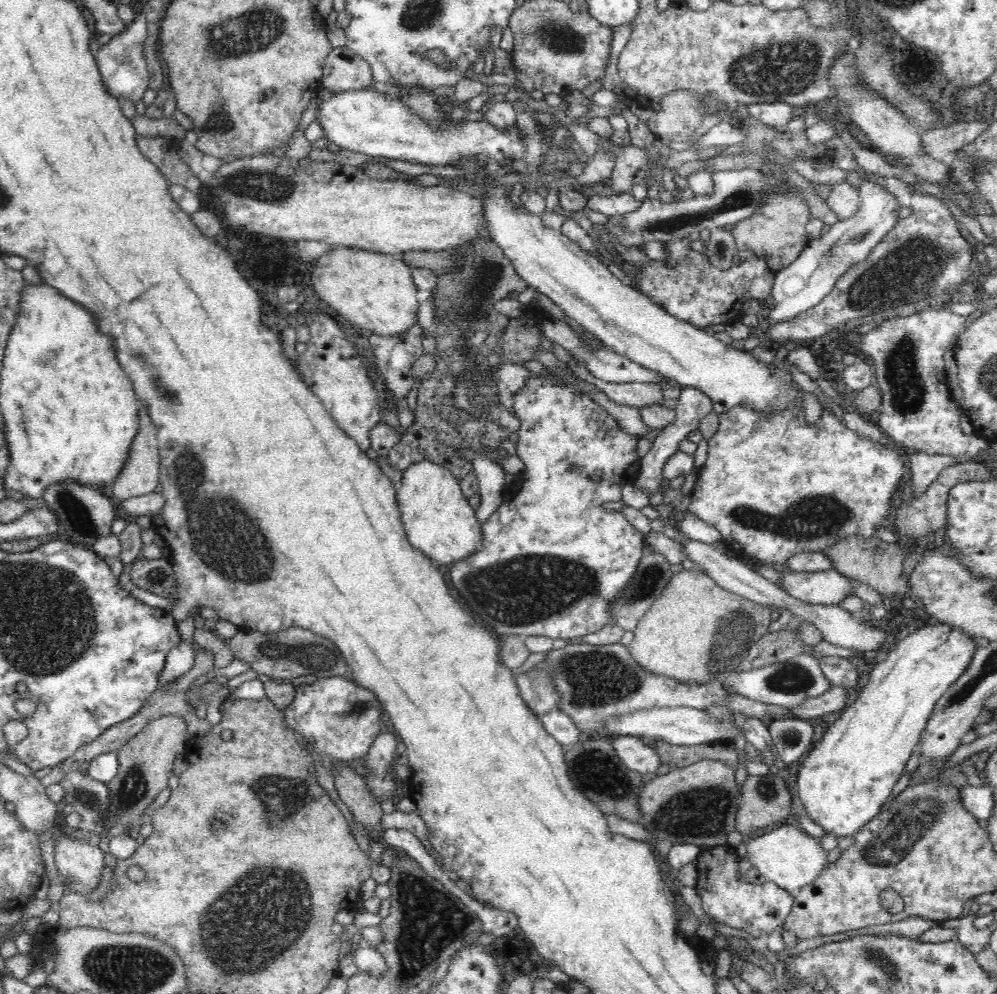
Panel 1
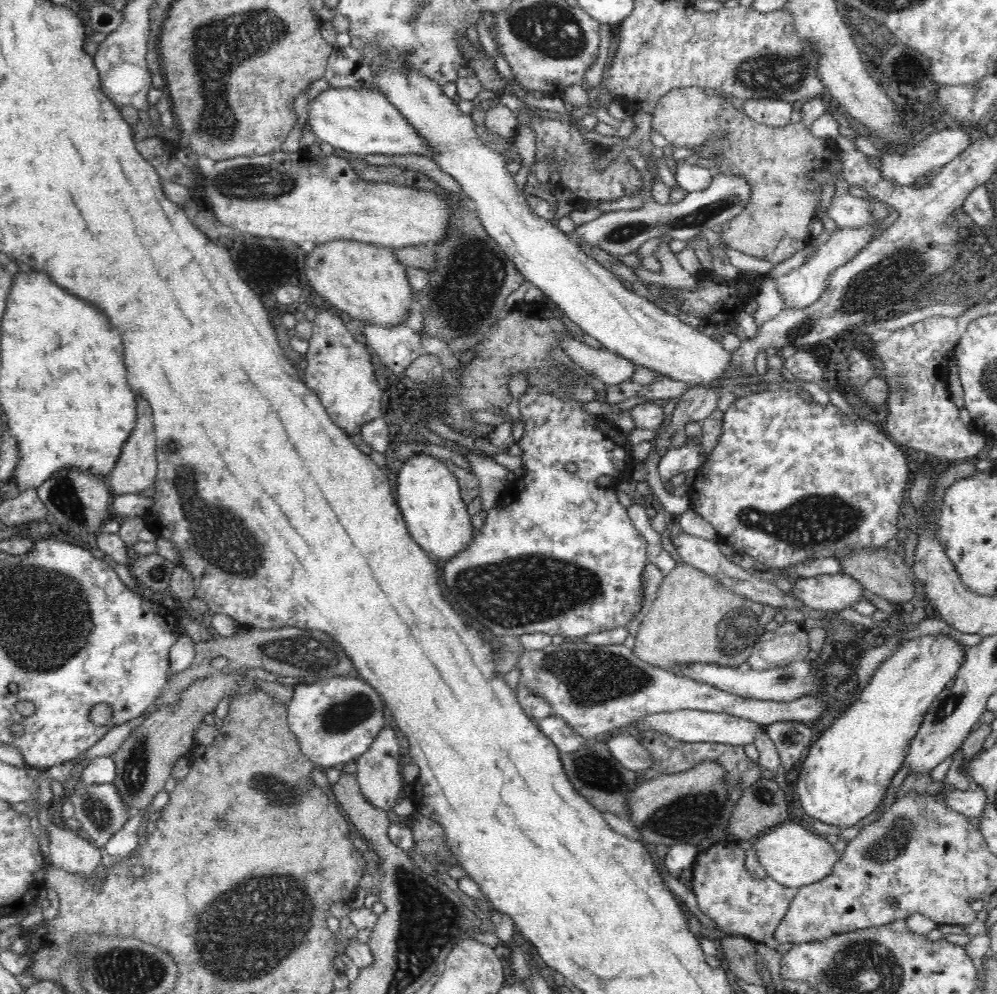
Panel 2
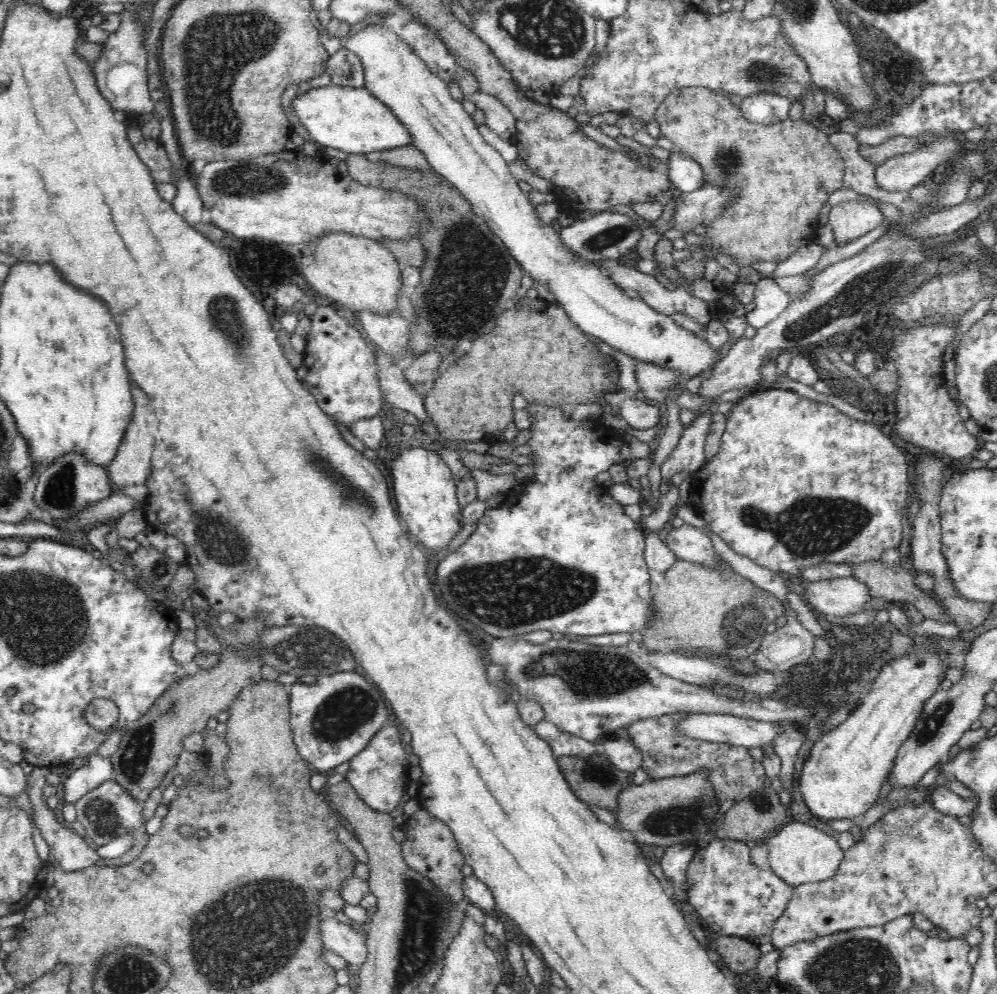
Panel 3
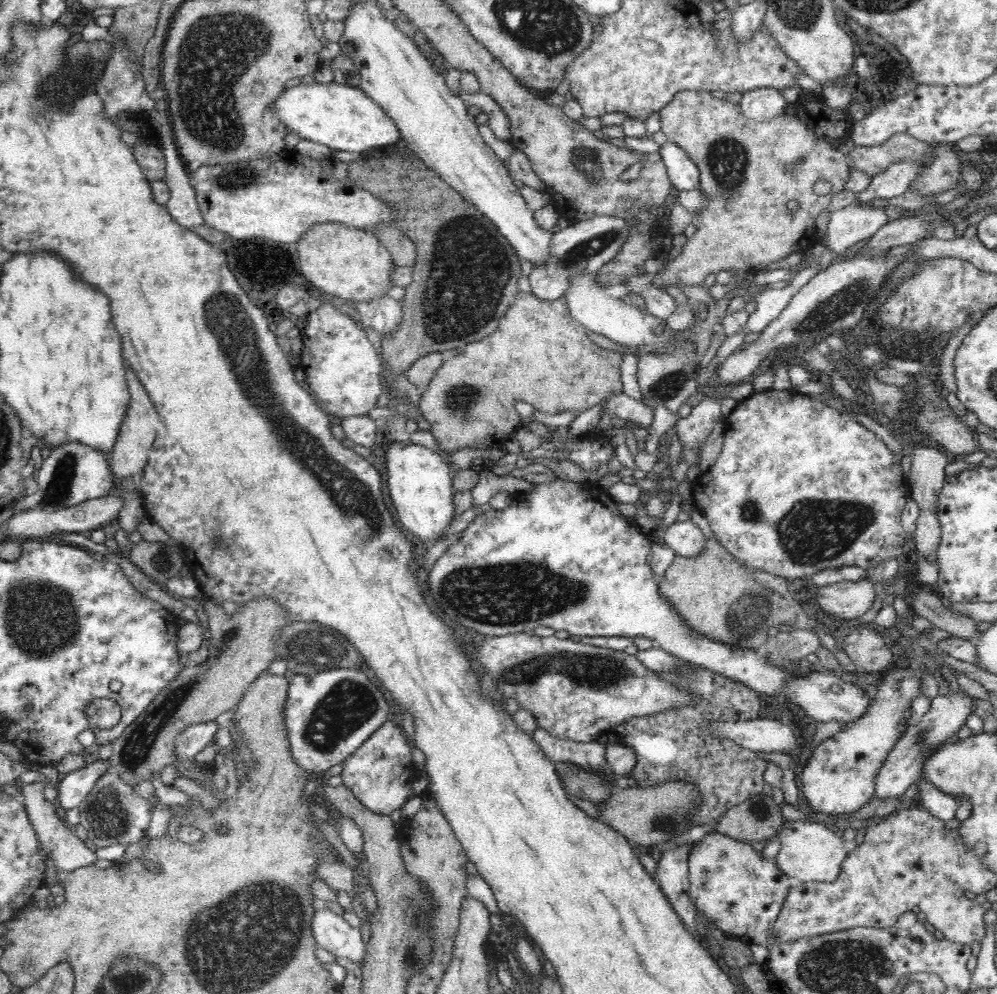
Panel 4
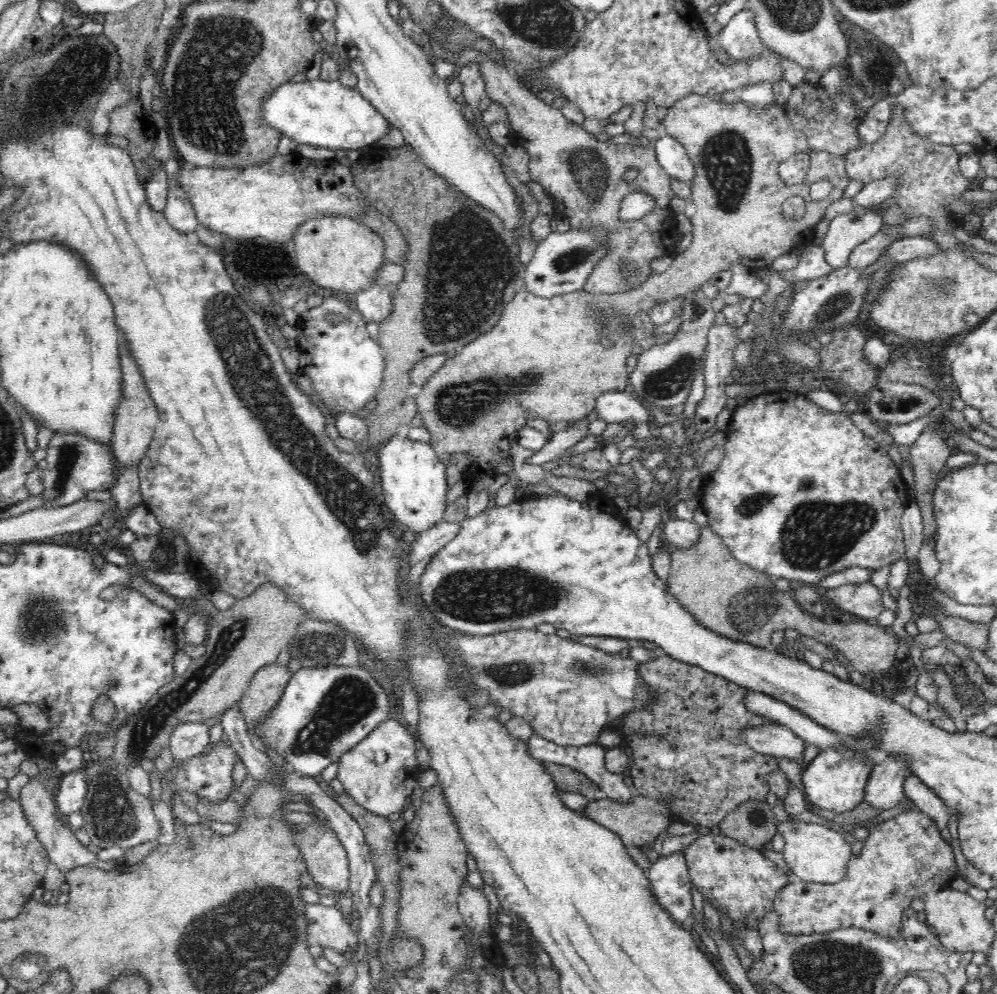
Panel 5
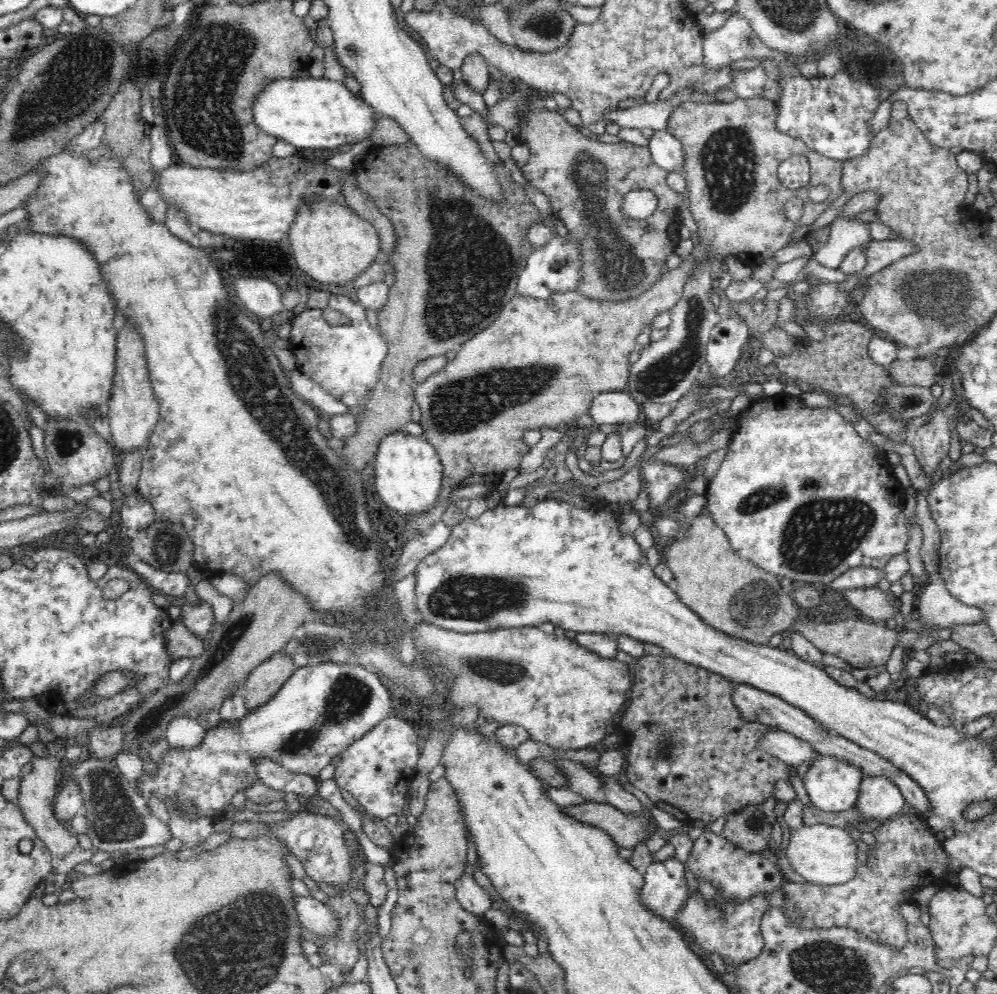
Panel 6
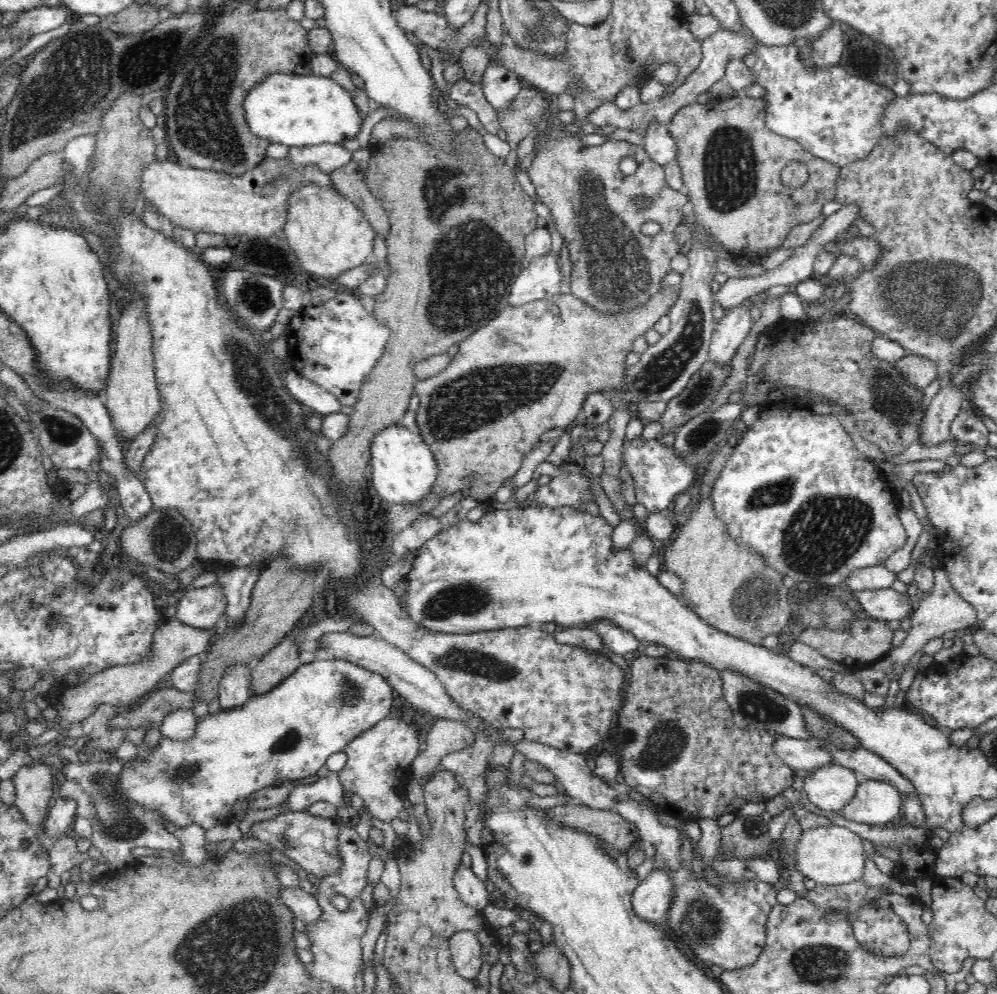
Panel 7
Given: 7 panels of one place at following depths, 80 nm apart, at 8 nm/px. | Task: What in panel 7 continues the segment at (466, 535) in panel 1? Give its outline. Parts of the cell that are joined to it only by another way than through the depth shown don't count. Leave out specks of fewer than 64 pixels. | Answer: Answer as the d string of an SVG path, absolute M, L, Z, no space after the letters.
M392 424L390 427L384 428L378 435L373 437L370 446L371 460L369 465L372 466L372 480L371 483L379 497L387 503L402 504L402 502L418 502L422 500L432 484L438 477L438 466L430 447L428 447L421 438L419 432L413 432L401 424Z

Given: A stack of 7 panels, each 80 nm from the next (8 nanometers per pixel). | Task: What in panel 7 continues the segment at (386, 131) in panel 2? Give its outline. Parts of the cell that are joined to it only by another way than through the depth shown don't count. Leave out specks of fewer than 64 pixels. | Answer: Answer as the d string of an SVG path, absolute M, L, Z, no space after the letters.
M272 72L244 96L244 117L250 131L262 139L284 146L314 146L322 142L344 142L358 134L360 112L353 97L332 77Z

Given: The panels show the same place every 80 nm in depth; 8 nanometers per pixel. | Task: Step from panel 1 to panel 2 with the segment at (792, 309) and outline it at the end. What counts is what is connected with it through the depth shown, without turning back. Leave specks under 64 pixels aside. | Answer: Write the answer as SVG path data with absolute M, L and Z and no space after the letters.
M872 199L869 202L872 207L873 216L878 216L878 220L874 219L876 222L874 225L869 227L864 227L863 229L836 229L828 241L817 250L815 255L802 265L800 268L790 271L783 277L777 278L778 292L782 295L785 302L785 308L806 308L810 304L814 304L815 300L818 300L818 296L822 294L822 288L826 286L826 280L828 280L828 274L836 270L836 266L842 266L845 262L848 262L852 256L856 256L866 244L872 241L872 232L879 222L882 222L886 216L888 216L888 208L886 203Z

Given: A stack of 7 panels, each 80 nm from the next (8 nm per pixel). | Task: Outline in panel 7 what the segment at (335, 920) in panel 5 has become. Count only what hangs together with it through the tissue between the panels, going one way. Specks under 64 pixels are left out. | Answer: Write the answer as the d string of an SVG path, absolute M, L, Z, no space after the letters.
M281 886L279 896L282 903L306 925L316 923L320 919L322 910L314 894L303 892L300 888Z

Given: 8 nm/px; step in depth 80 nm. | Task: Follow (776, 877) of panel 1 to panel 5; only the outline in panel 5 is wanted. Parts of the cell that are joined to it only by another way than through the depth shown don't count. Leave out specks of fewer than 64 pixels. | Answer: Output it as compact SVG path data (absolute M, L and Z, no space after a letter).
M800 821L779 823L777 828L785 838L783 848L784 858L788 867L801 881L818 884L838 884L846 878L848 863L854 858L852 844L848 843L842 830L818 823L803 823Z

